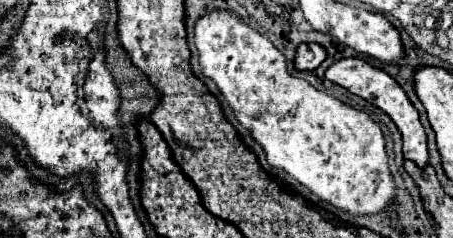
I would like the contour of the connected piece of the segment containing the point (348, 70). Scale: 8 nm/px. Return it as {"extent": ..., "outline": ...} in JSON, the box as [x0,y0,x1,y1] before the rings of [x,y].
{"extent":[325,57,429,167],"outline":[[[349,57],[349,59],[341,59],[337,63],[333,63],[327,71],[325,71],[325,77],[345,89],[349,89],[351,93],[371,101],[375,107],[379,107],[381,111],[385,111],[393,123],[397,125],[397,129],[401,131],[403,135],[403,155],[405,159],[417,163],[419,167],[425,167],[429,163],[429,151],[427,151],[427,139],[425,139],[425,129],[423,125],[419,123],[419,113],[417,109],[411,105],[407,93],[399,87],[399,83],[389,77],[385,71],[369,65],[367,61],[363,59],[357,59],[357,57]]]}

